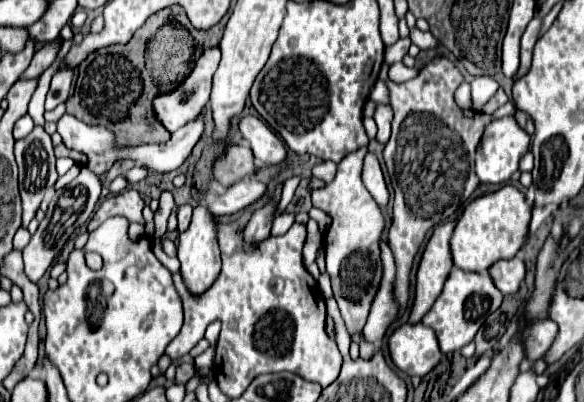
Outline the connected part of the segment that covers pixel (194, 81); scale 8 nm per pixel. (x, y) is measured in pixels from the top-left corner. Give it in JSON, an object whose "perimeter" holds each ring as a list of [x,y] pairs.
{"perimeter":[[[218,48],[204,50],[204,54],[198,58],[194,70],[184,80],[184,84],[178,86],[170,94],[158,96],[158,100],[156,100],[158,120],[162,120],[162,124],[170,132],[174,132],[182,124],[186,124],[188,120],[198,116],[198,112],[202,112],[202,108],[206,106],[206,102],[210,98],[212,76],[218,68],[218,62],[220,62]]]}

